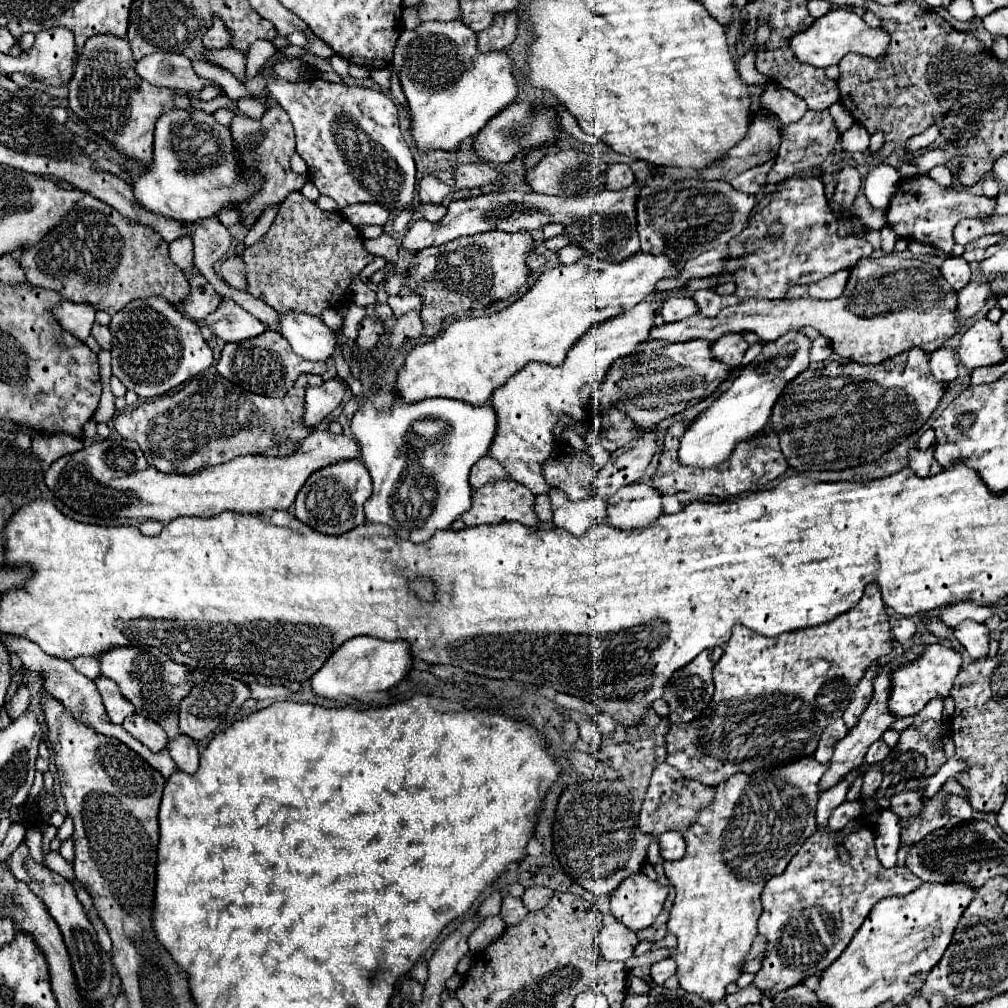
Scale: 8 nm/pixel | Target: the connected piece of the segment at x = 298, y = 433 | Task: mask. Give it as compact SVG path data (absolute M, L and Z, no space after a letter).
M204 371L190 379L180 391L116 415L114 427L124 439L136 441L148 463L164 473L190 475L202 467L220 465L240 455L290 455L312 431L300 423L304 391L306 387L322 383L324 379L320 375L300 375L284 397L272 399L244 391L218 373Z

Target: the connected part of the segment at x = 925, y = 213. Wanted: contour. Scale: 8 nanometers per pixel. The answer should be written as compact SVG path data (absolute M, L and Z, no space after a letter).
M912 177L912 179L900 179L896 193L888 205L888 227L892 231L906 239L906 241L918 241L924 245L932 245L946 255L950 255L954 247L952 229L954 225L964 217L980 217L988 215L994 209L996 199L994 197L978 197L970 191L956 191L952 187L940 187L930 177Z

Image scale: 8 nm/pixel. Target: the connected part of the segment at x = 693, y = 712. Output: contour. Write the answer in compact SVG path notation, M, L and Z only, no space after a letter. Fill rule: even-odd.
M722 647L706 649L670 677L664 687L662 699L670 707L672 725L680 725L682 721L698 717L704 711L706 703L710 703L710 695L714 693L712 667L720 659L720 655Z

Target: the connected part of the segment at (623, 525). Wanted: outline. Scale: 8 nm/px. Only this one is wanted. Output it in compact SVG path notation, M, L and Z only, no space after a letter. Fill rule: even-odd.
M632 483L606 503L608 523L618 529L644 529L662 515L662 493L646 483Z

